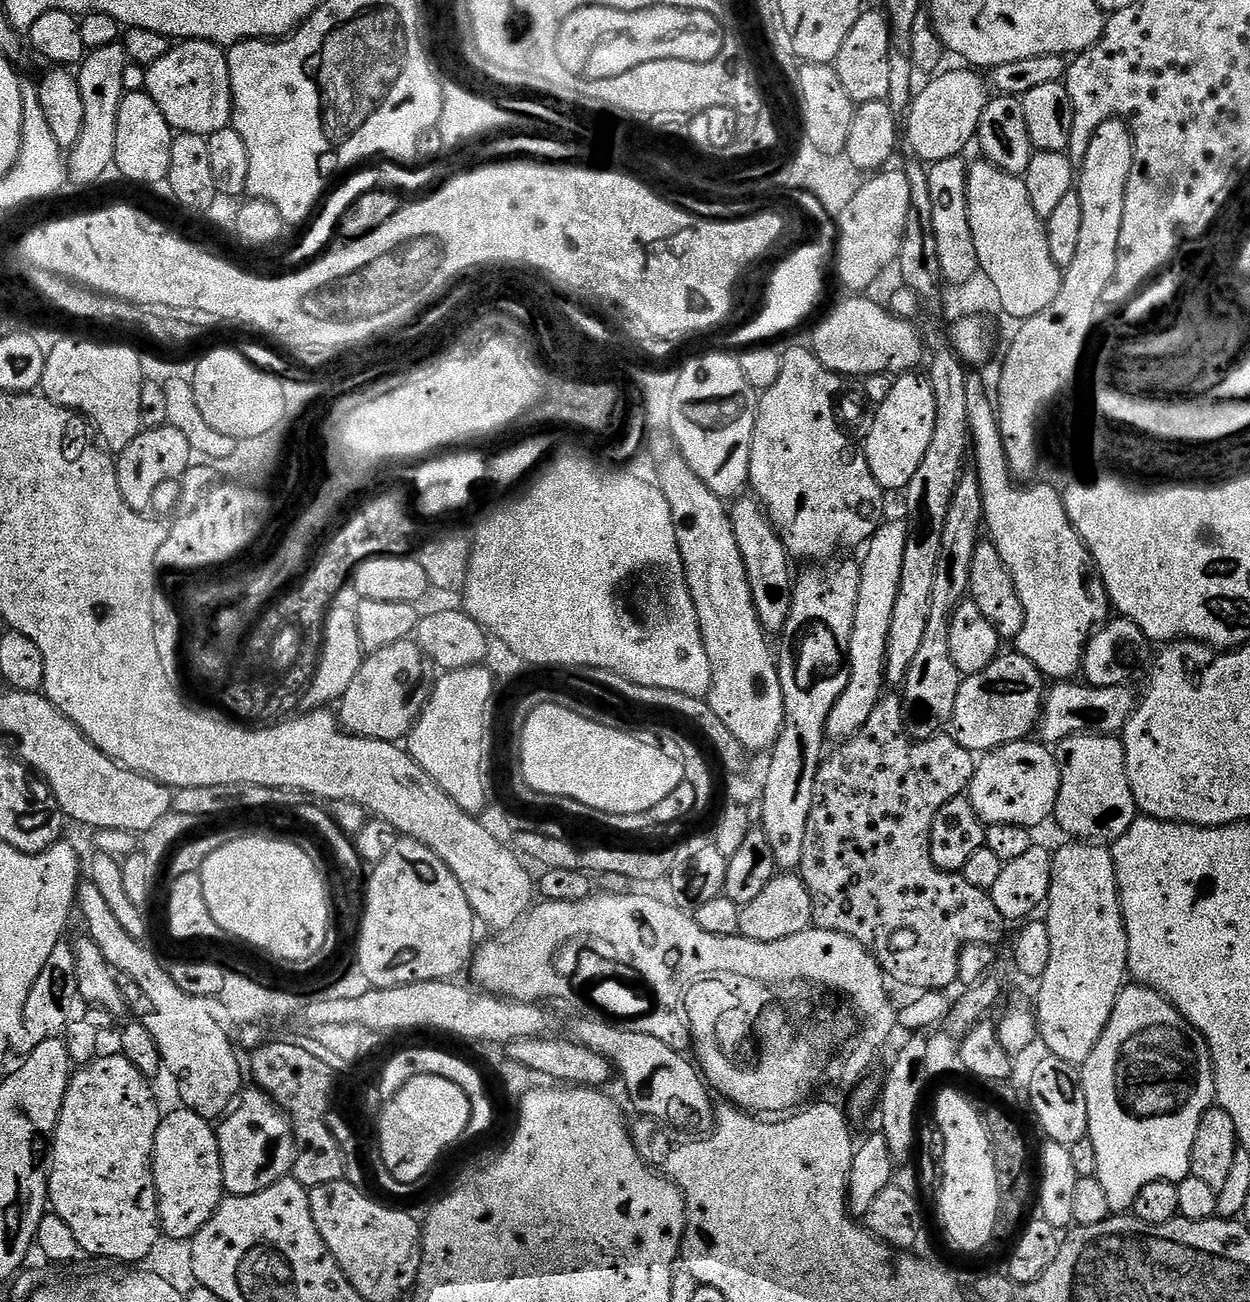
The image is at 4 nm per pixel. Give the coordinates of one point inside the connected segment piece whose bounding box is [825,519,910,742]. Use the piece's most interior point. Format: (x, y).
(881, 570)

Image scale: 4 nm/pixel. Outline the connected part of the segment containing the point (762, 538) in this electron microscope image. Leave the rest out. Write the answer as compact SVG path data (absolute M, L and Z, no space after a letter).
M755 498L739 500L735 501L736 505L731 505L730 515L738 550L742 550L742 562L746 566L746 578L750 582L754 610L769 633L780 634L783 633L784 623L790 617L794 583L794 573L792 574L791 568L793 565L790 563L782 538L776 533L776 528L768 519L760 501Z

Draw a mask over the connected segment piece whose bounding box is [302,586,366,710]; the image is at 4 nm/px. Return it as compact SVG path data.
M351 586L344 587L339 594L331 597L329 604L332 605L324 616L324 624L322 623L323 644L320 647L319 664L316 665L310 687L302 696L305 709L324 710L335 705L346 694L346 690L350 690L350 682L354 682L358 670L364 664L366 644L358 635L360 602L360 596Z

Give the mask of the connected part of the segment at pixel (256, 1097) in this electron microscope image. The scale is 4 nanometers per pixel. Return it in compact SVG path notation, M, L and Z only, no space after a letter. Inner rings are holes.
M264 1090L245 1091L239 1097L238 1103L223 1117L224 1125L219 1125L218 1135L220 1137L220 1157L224 1163L224 1191L228 1196L249 1196L250 1194L258 1194L262 1190L266 1190L270 1186L274 1186L280 1180L291 1177L293 1175L292 1167L296 1164L296 1144L298 1148L298 1131L295 1123L287 1111L268 1092Z

